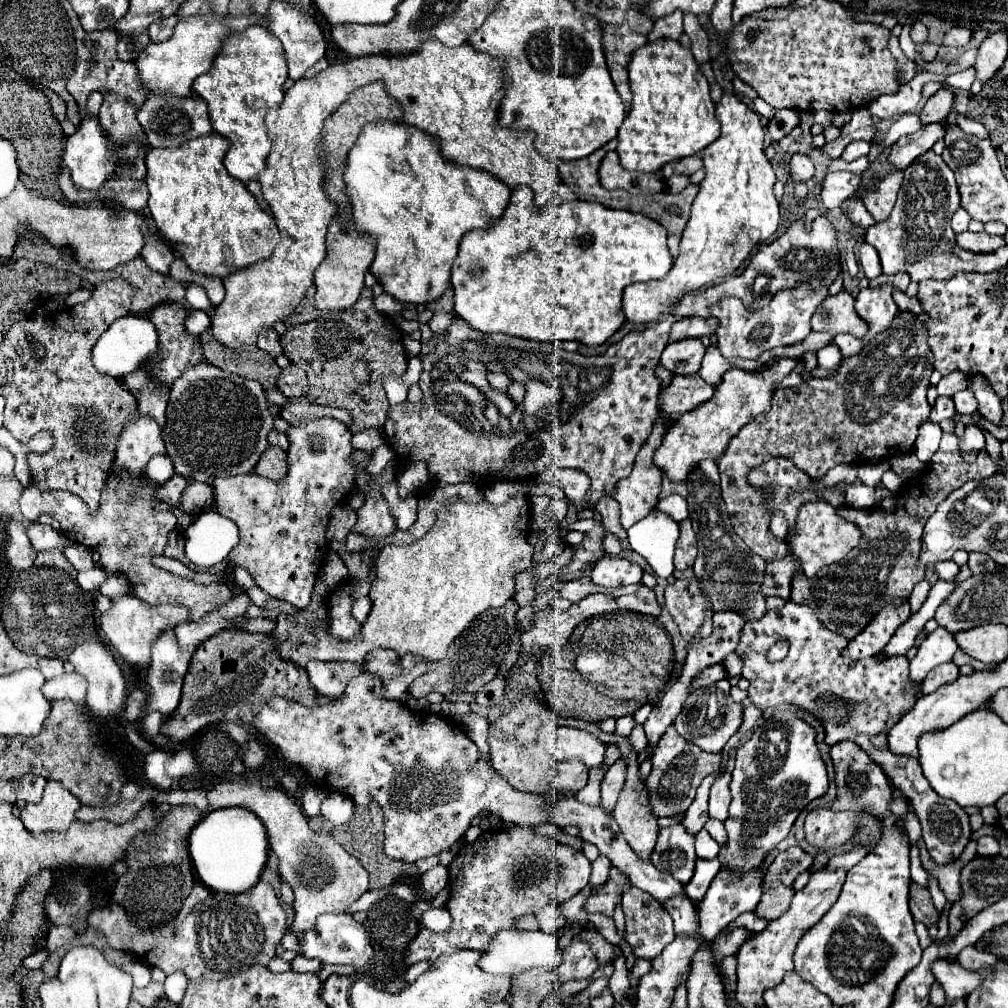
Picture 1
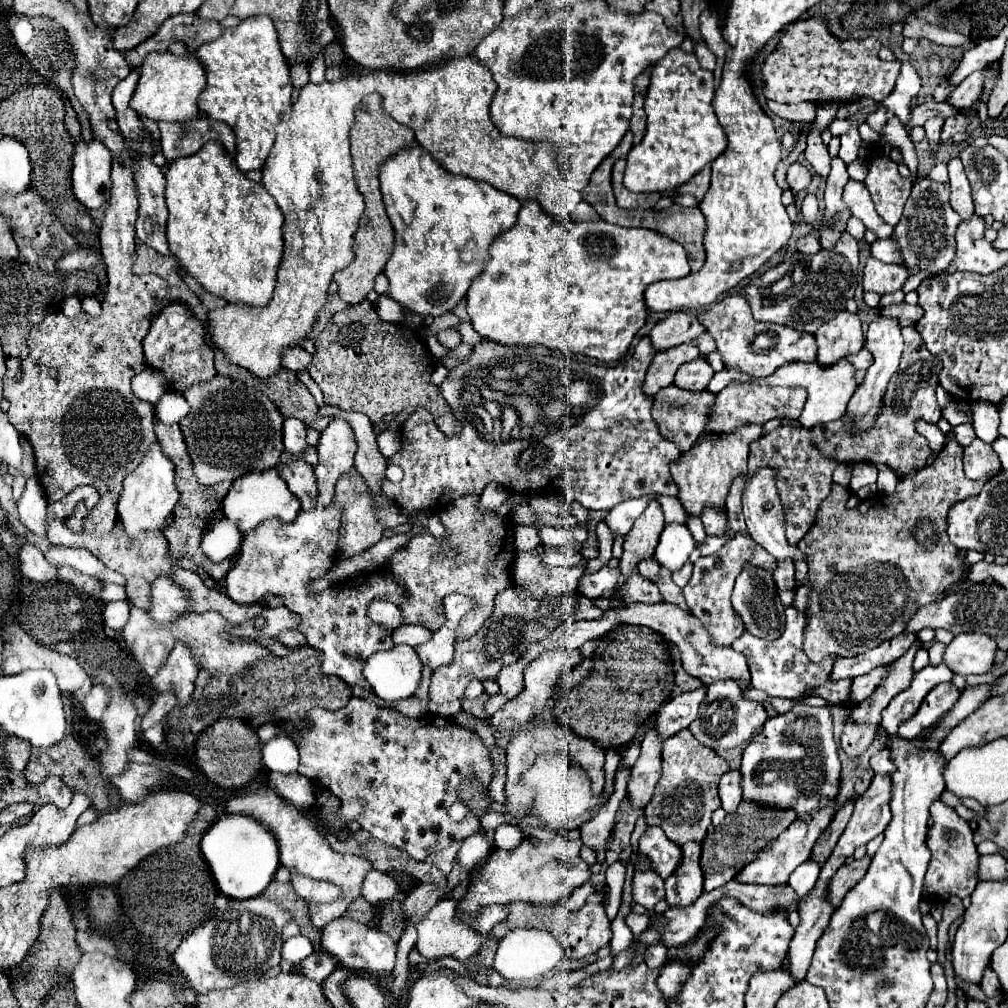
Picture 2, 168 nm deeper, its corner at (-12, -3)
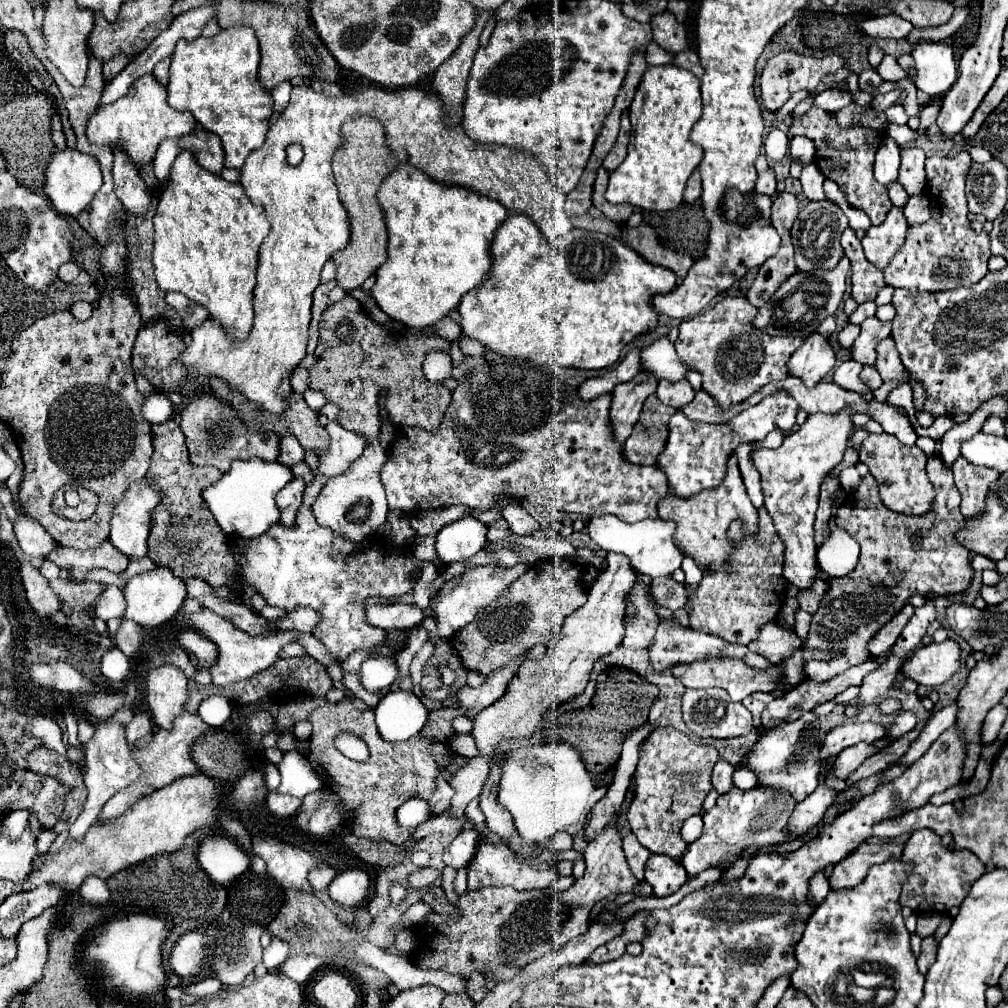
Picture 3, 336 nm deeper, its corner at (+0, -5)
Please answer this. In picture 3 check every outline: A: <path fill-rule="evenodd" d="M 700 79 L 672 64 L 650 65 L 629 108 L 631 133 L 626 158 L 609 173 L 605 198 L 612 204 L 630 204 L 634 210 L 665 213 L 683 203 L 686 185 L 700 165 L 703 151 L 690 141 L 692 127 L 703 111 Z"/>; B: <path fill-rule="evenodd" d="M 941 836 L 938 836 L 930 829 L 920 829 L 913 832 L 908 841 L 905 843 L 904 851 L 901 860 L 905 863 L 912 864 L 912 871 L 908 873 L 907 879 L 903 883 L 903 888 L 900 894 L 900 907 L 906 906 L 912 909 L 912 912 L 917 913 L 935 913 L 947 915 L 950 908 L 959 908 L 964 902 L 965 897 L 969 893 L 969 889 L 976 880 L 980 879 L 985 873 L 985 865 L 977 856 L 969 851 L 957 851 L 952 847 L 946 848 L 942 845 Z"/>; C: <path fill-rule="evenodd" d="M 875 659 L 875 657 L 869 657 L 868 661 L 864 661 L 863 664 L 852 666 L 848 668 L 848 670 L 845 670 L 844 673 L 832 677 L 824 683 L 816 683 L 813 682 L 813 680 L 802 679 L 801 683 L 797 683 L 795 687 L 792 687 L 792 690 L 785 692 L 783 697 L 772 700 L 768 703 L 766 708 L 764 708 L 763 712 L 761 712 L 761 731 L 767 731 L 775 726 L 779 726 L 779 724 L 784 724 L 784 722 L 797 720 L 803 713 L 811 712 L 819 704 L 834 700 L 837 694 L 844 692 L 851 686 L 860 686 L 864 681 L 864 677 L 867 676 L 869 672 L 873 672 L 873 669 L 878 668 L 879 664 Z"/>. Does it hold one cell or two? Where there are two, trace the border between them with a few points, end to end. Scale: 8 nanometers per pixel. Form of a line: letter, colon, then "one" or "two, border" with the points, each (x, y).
A: one
B: one
C: one

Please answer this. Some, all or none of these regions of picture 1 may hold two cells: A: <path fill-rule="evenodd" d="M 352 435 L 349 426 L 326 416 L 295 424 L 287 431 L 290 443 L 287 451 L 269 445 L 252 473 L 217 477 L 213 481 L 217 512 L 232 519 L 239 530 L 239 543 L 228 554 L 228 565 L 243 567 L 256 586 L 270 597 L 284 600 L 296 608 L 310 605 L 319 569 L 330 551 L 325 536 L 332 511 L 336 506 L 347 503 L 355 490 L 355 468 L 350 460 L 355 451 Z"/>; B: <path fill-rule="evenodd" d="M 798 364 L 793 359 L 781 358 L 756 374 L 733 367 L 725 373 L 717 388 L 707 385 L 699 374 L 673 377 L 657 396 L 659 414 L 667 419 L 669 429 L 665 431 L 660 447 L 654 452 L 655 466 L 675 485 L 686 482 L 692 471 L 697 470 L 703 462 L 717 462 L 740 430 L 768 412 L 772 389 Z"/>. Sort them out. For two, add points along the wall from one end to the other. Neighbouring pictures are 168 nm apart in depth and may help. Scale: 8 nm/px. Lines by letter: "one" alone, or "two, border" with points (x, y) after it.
A: two, border (287, 451), (287, 471), (284, 478), (275, 481), (252, 472)
B: two, border (715, 388), (712, 397), (705, 403), (685, 413), (669, 426)

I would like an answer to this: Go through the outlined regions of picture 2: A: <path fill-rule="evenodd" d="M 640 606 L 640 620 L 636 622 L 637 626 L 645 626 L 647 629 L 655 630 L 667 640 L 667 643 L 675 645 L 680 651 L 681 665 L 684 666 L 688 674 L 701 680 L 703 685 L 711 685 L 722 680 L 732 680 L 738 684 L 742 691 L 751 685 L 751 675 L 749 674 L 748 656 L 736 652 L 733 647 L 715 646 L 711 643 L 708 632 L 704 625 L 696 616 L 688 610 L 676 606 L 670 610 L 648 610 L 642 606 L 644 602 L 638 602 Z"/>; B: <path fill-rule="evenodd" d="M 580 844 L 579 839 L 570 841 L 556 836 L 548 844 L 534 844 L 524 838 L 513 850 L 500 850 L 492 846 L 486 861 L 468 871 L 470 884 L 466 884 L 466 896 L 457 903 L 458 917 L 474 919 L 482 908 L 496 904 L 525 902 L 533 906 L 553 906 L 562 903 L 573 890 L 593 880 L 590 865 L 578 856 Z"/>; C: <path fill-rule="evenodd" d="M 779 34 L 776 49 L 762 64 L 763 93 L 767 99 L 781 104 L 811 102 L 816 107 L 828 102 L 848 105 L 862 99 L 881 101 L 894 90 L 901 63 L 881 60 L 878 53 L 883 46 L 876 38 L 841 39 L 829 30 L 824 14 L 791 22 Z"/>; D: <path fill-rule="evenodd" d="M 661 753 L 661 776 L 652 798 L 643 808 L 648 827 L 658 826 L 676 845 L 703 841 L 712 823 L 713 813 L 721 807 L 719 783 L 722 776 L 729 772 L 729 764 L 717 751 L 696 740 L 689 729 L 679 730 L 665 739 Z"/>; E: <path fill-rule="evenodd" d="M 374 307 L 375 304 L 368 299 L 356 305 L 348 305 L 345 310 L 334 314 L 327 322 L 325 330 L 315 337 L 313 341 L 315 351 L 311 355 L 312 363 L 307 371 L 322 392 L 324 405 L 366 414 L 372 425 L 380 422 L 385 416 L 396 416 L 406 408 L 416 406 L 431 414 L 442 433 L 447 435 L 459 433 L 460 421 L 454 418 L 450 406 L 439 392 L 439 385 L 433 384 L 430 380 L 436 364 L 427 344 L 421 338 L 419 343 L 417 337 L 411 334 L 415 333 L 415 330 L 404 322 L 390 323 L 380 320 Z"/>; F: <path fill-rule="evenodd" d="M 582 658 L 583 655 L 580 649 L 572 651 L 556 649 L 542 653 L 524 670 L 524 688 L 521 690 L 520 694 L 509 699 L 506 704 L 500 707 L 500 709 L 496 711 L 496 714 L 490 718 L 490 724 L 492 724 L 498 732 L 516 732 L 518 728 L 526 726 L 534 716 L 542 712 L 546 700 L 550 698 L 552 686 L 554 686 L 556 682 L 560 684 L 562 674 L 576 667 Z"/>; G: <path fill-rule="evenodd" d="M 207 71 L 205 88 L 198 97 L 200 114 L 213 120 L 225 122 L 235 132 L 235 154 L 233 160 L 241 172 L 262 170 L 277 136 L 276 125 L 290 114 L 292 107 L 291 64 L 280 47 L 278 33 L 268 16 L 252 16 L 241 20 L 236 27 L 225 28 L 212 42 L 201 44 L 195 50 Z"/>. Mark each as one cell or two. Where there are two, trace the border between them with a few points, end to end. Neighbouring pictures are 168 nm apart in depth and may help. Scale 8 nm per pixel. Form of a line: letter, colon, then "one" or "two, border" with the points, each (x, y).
A: one
B: one
C: one
D: one
E: one
F: one
G: one

